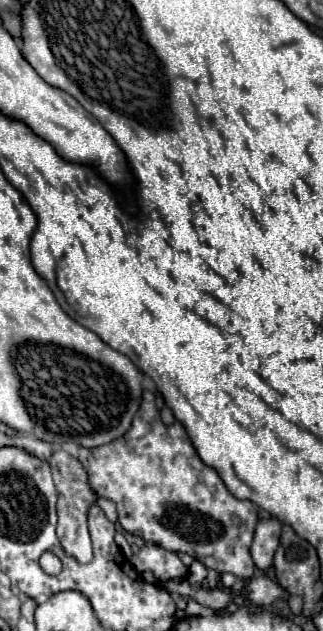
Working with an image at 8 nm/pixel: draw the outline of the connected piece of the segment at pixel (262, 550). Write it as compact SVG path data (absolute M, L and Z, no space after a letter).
M273 517L259 521L255 529L251 557L261 571L267 571L269 567L273 567L273 557L279 547L279 533L281 533L281 521Z

